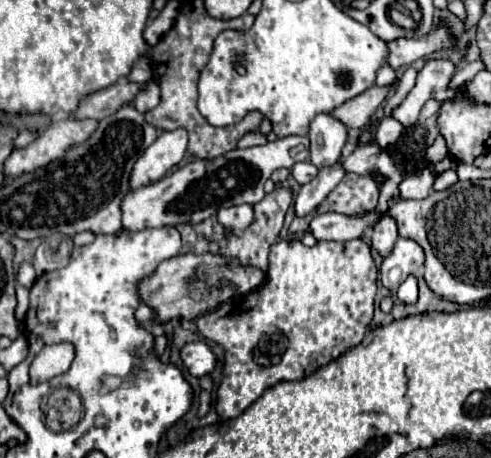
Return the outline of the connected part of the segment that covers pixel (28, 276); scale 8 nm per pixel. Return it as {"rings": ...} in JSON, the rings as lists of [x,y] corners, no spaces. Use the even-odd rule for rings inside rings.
{"rings":[[[21,261],[19,263],[19,271],[17,271],[17,281],[19,285],[25,285],[25,287],[31,287],[35,283],[35,269],[31,267],[31,263],[27,261]]]}

